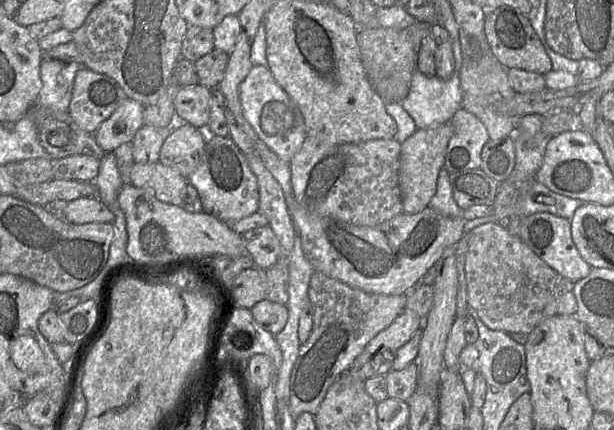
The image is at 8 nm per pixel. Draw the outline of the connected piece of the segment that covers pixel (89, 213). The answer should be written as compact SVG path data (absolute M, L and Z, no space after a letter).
M81 197L69 201L63 209L63 219L74 224L112 223L114 214L97 197Z

